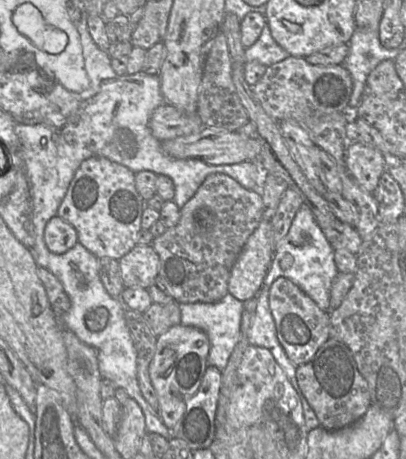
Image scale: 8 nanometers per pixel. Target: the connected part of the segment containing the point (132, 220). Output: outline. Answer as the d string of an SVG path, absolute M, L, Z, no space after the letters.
M94 156L84 160L76 170L57 216L76 229L78 243L93 255L99 259L119 260L138 245L145 202L136 189L133 171L107 158Z

